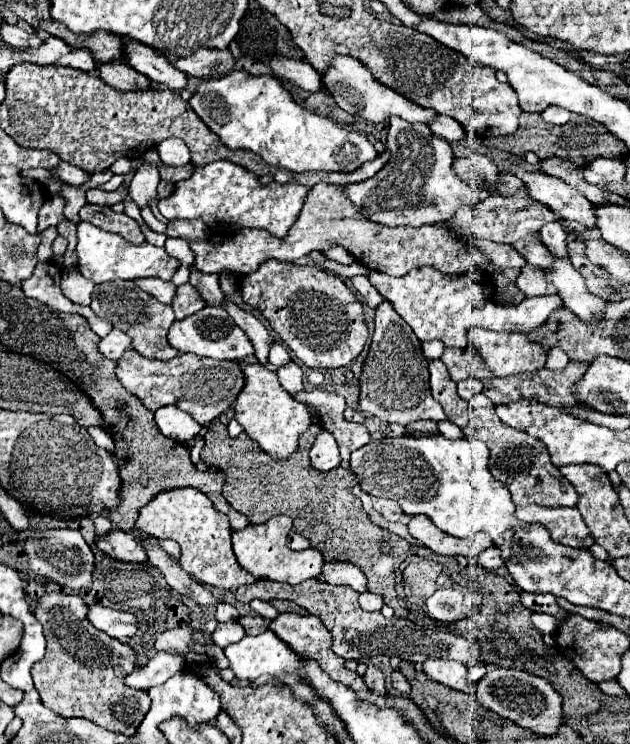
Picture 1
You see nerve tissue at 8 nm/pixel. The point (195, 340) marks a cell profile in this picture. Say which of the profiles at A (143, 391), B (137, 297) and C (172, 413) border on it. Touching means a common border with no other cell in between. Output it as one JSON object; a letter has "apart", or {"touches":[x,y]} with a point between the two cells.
{"A":{"touches":[208,357]},"B":{"touches":[167,338]},"C":"apart"}

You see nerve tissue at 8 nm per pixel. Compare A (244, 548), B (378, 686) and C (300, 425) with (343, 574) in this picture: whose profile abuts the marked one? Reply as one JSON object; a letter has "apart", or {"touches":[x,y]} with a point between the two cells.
{"A":{"touches":[321,570]},"B":"apart","C":"apart"}

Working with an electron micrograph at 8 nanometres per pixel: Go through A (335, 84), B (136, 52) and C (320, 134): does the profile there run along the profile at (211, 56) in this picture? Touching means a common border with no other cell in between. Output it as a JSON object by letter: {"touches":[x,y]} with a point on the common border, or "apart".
{"A":"apart","B":{"touches":[177,68]},"C":{"touches":[221,76]}}

